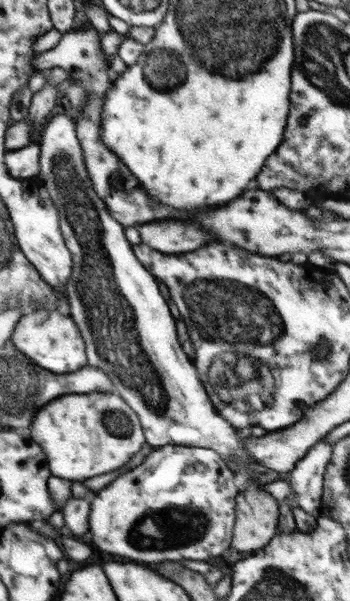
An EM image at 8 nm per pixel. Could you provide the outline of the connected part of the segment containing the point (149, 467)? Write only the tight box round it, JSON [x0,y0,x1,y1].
[90,445,235,561]

